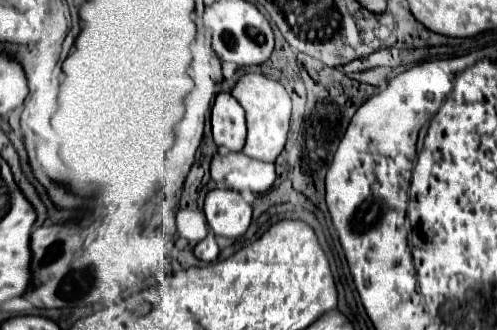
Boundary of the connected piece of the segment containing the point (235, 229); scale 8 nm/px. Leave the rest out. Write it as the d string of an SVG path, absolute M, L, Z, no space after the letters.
M215 188L205 198L205 216L209 228L217 236L239 238L247 232L251 224L251 206L243 200L243 196L229 188Z

